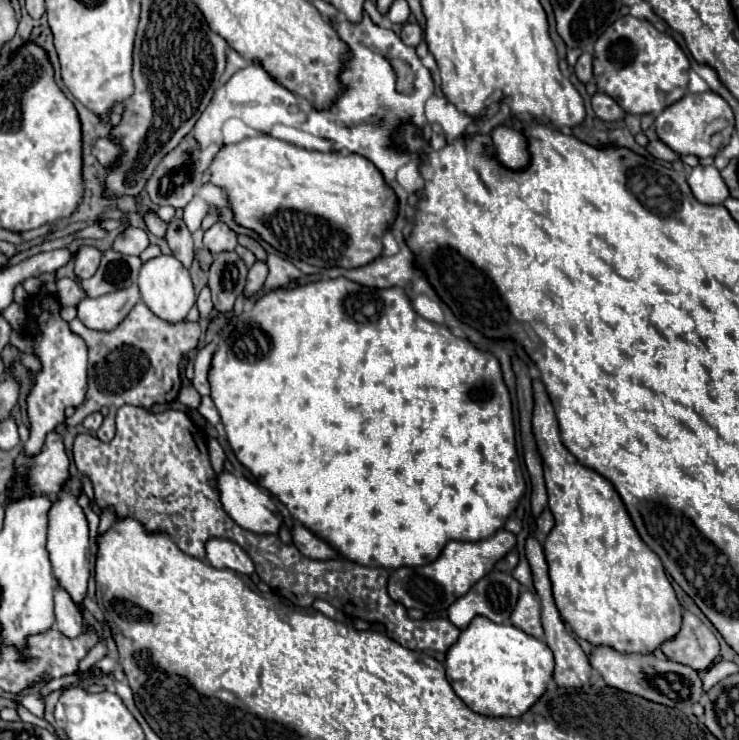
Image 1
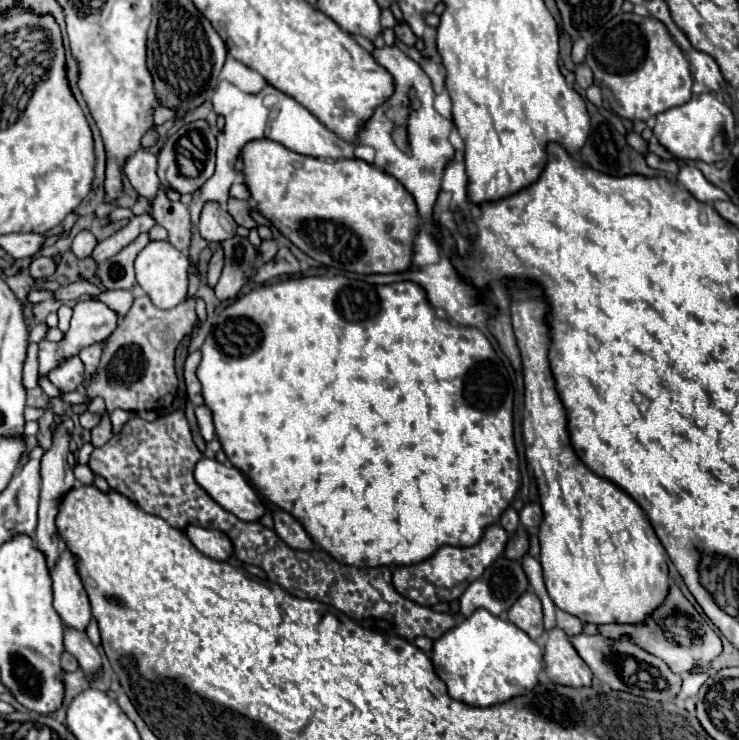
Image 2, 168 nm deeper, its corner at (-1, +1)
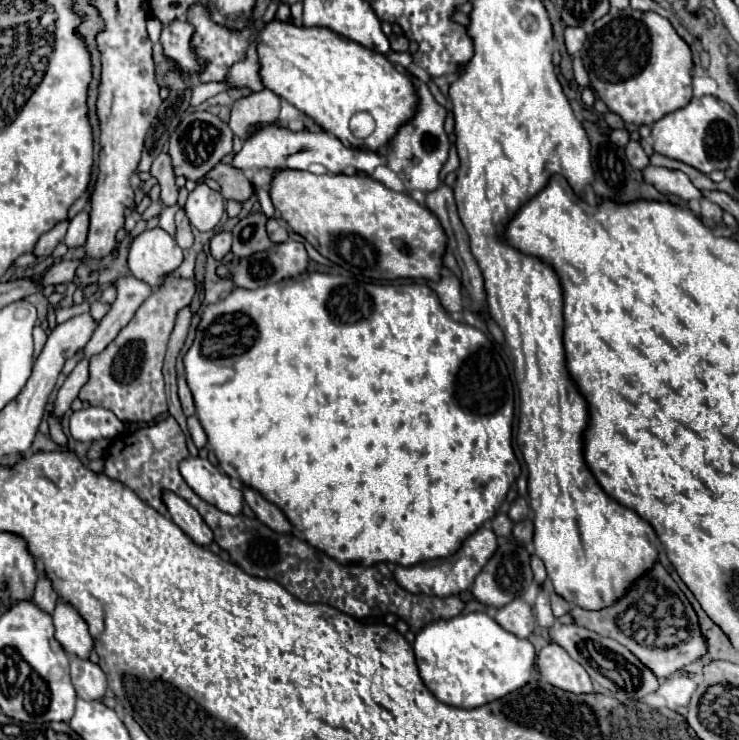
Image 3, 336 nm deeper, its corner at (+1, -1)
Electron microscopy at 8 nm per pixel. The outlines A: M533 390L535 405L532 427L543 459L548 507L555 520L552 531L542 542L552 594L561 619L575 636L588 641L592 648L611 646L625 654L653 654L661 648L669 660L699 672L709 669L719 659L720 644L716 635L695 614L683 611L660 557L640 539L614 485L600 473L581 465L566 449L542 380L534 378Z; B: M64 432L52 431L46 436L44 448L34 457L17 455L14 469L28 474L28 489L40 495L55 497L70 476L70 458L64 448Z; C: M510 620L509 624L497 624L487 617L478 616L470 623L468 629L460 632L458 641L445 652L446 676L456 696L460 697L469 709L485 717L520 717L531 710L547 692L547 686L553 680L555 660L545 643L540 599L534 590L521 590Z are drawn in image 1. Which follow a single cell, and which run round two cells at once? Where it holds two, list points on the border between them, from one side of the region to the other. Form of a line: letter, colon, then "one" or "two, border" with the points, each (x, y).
A: two, border (683, 611), (678, 632), (660, 647)
B: one
C: two, border (510, 623), (527, 632), (544, 640)

